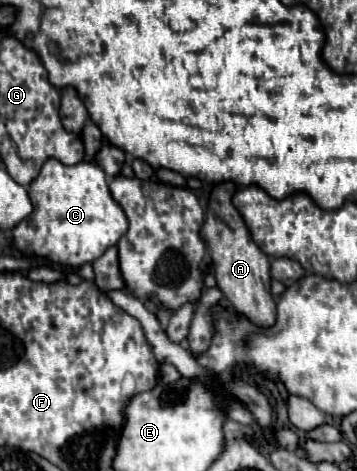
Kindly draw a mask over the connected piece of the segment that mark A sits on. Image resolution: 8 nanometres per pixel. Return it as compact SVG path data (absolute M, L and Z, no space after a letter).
M231 181L221 183L211 193L211 203L207 211L207 219L203 225L203 239L209 245L209 255L213 261L213 273L217 279L217 287L221 289L223 297L233 305L233 309L249 319L257 327L271 327L275 325L275 299L271 297L271 259L253 243L243 217L231 203L235 193L235 185Z

